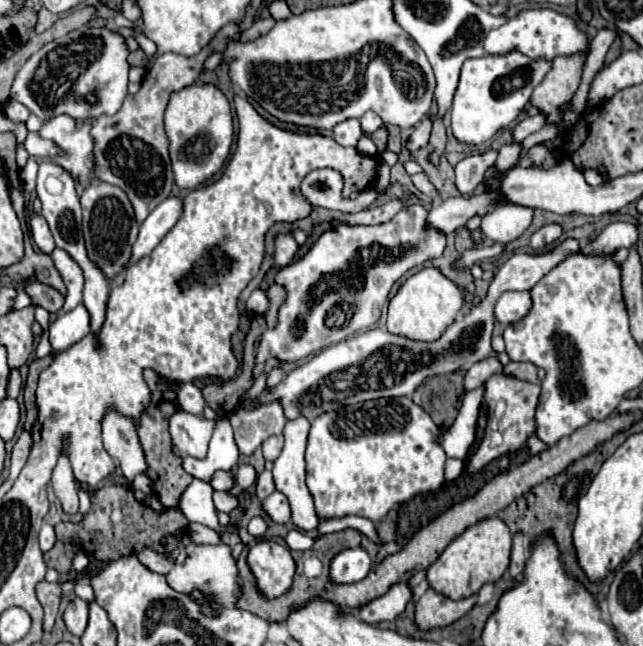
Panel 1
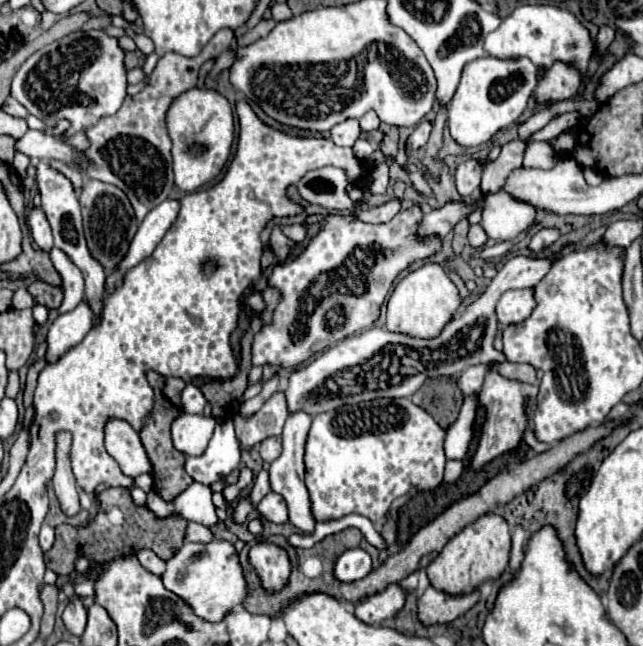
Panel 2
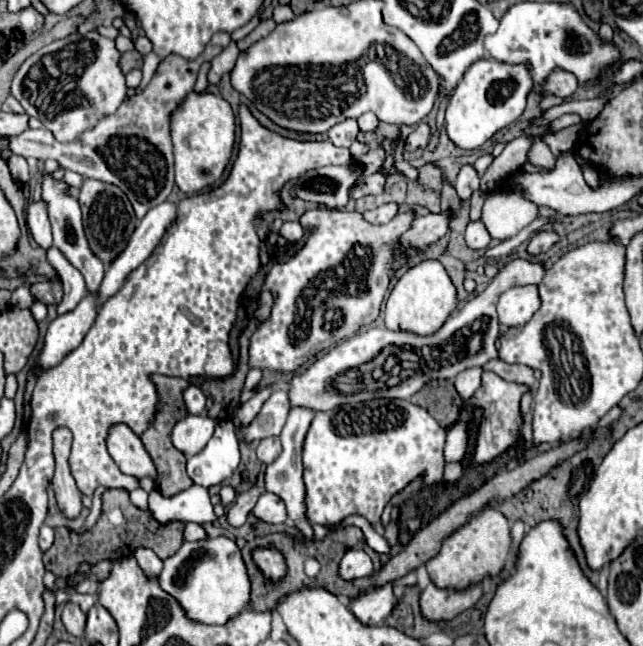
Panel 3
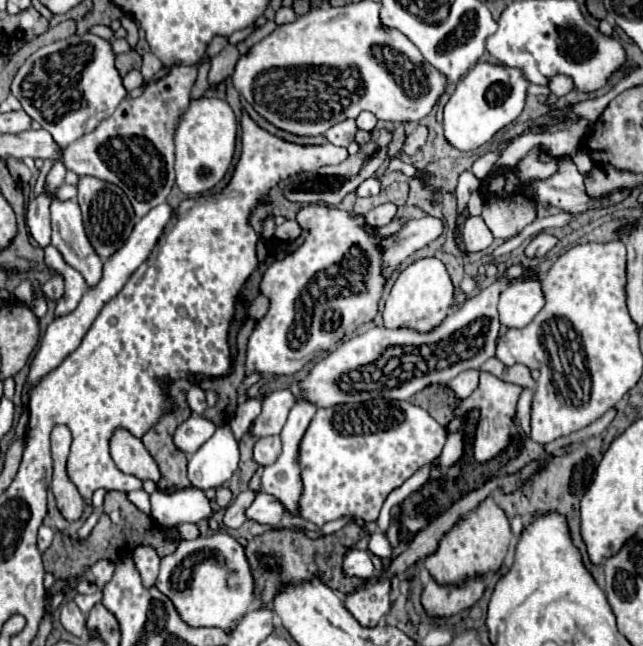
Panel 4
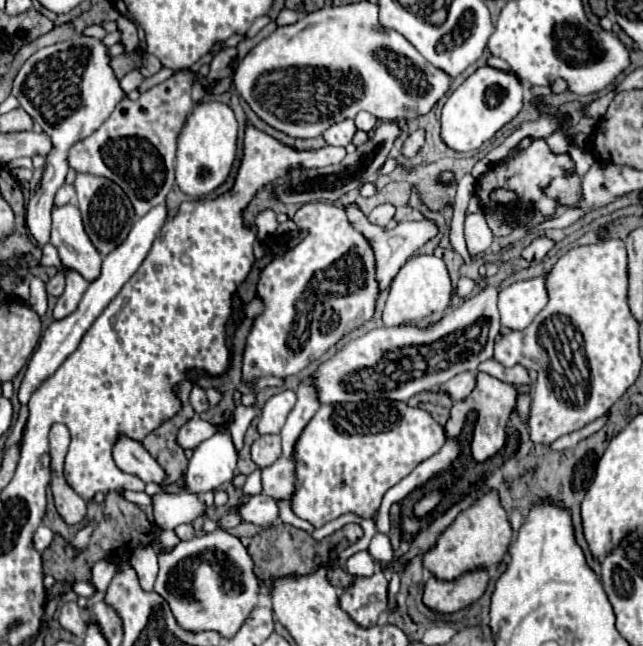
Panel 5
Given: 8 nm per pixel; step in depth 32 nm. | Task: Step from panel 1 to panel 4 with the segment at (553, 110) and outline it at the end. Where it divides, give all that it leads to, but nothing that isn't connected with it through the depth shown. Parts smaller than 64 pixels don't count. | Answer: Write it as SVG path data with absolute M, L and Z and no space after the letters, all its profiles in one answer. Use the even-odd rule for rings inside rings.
M554 76L554 78L550 80L548 86L550 86L552 94L556 94L556 96L564 96L566 92L572 90L572 80L566 78L566 76Z

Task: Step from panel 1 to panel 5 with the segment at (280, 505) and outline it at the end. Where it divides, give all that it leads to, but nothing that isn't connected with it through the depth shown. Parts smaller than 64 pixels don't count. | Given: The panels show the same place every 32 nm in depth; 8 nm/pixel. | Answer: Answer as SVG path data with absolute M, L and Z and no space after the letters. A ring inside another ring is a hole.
M266 494L252 496L250 500L238 504L236 508L238 508L238 516L242 518L242 522L256 524L256 526L270 526L278 522L276 502Z

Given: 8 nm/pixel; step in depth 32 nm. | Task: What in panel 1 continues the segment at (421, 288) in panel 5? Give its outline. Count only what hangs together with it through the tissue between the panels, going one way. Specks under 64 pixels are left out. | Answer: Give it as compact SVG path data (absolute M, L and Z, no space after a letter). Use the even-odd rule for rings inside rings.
M436 266L422 268L420 272L406 278L400 284L396 296L392 296L388 304L388 332L400 334L412 340L424 340L424 342L438 340L442 332L454 322L462 304L464 304L464 298L460 290L456 288L454 282L450 282L440 272L440 268Z

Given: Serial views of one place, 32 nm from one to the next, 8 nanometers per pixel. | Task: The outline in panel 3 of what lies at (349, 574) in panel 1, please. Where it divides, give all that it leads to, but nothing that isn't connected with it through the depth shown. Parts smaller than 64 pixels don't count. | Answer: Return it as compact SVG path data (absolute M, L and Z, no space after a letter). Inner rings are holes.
M352 548L344 554L344 558L340 562L340 576L344 580L366 578L366 576L372 576L372 574L374 574L372 560L362 548Z

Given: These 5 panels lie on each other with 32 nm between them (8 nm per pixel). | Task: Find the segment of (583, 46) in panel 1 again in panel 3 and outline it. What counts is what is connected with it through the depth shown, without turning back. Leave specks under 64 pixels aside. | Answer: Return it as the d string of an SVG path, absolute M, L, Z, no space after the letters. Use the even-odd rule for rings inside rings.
M518 2L508 8L500 18L500 28L486 36L486 52L506 64L530 64L530 78L542 84L556 68L572 72L578 86L598 82L604 72L622 60L622 54L614 42L602 40L578 14L570 2Z

